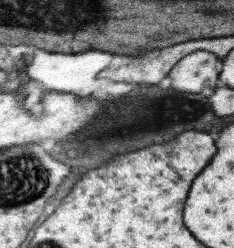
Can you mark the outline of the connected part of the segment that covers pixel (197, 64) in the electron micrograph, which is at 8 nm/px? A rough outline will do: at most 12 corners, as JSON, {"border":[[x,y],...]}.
{"border":[[190,52],[170,70],[180,92],[214,88],[218,78],[210,52]]}

